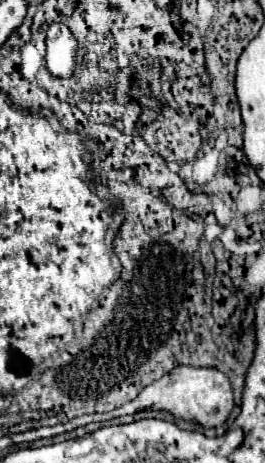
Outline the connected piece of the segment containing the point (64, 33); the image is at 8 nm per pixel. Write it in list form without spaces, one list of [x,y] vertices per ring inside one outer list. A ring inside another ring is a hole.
[[[53,22],[46,33],[46,64],[49,72],[57,76],[65,76],[71,72],[75,60],[75,48],[77,42],[71,34],[71,30],[65,24]]]

